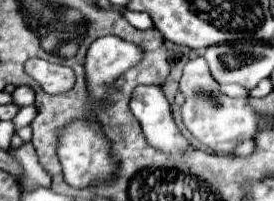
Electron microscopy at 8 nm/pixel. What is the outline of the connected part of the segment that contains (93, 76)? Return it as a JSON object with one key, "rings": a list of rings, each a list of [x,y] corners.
{"rings":[[[115,36],[95,40],[87,52],[85,62],[91,94],[95,98],[103,98],[101,88],[105,88],[107,84],[111,86],[111,82],[115,82],[115,78],[119,78],[123,70],[129,70],[135,62],[139,62],[139,58],[139,46],[131,42],[123,42]]]}

